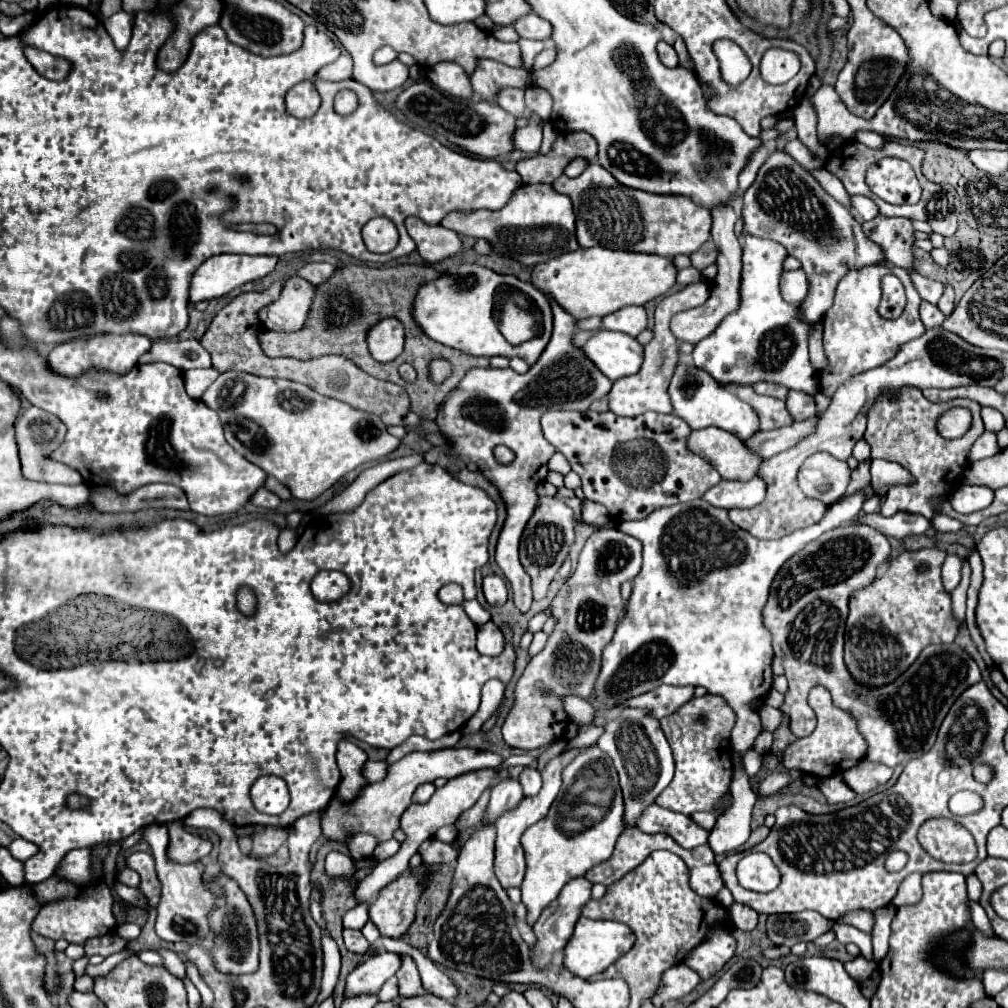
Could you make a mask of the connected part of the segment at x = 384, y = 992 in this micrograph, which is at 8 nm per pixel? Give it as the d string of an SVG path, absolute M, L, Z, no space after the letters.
M393 976L393 978L389 978L383 986L381 986L381 990L379 990L379 1000L381 1002L389 1002L389 1000L395 1000L399 994L397 994L397 978Z

